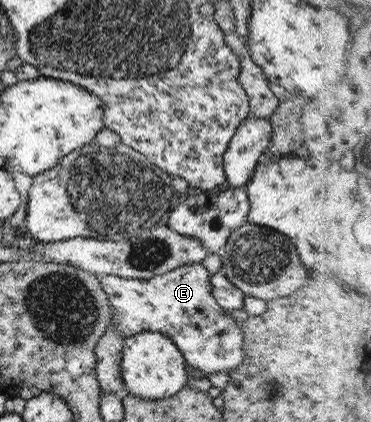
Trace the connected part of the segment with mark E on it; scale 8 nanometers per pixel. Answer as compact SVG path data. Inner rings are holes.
M198 262L146 279L126 279L114 274L98 278L112 309L112 321L117 323L122 337L140 332L162 333L174 342L185 365L202 372L206 378L209 373L228 373L244 361L242 332L212 297L209 275Z

